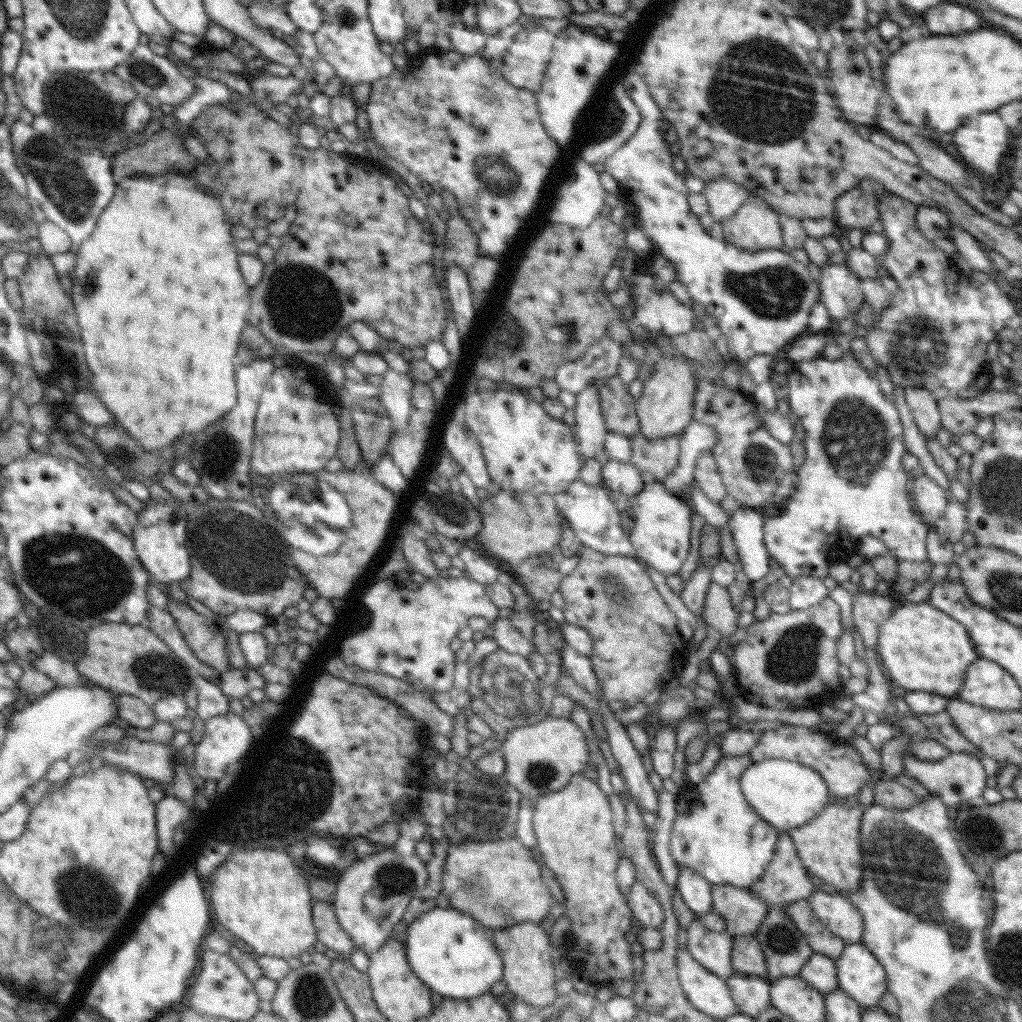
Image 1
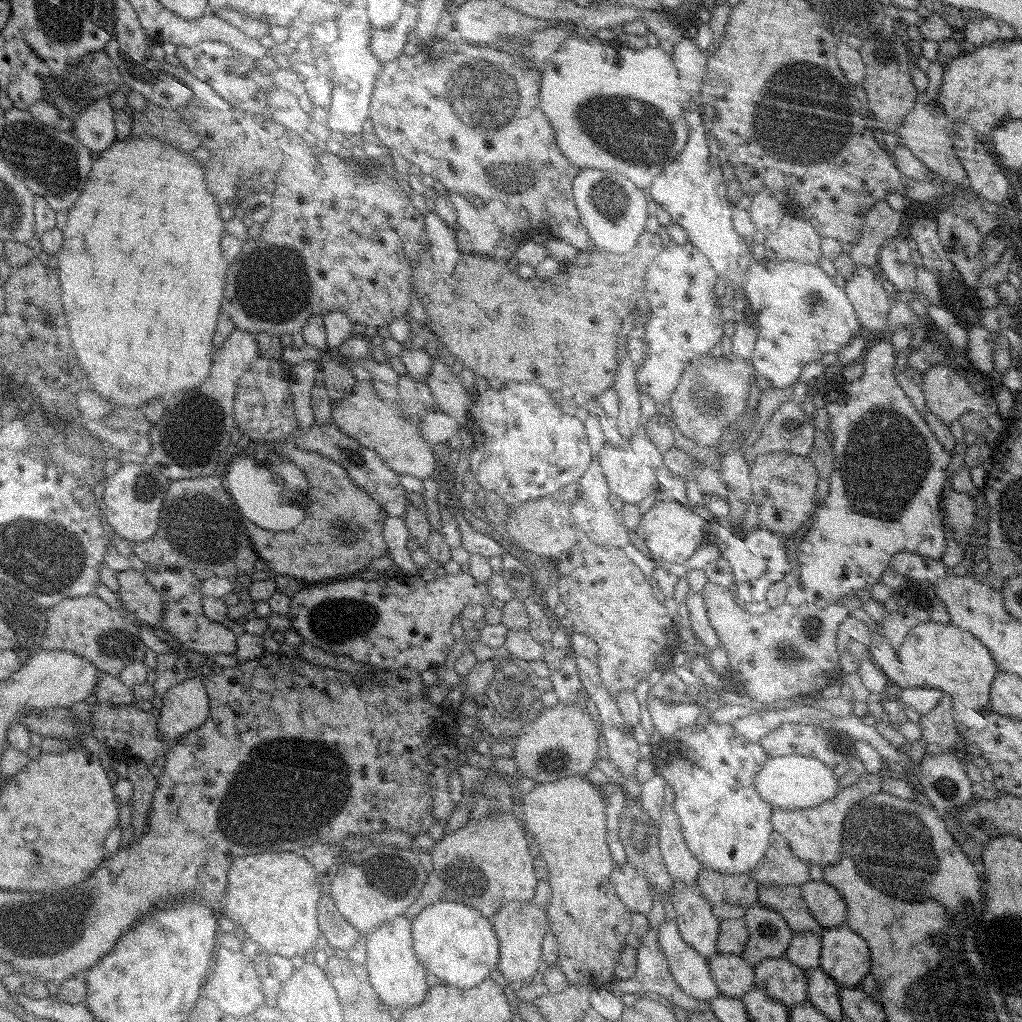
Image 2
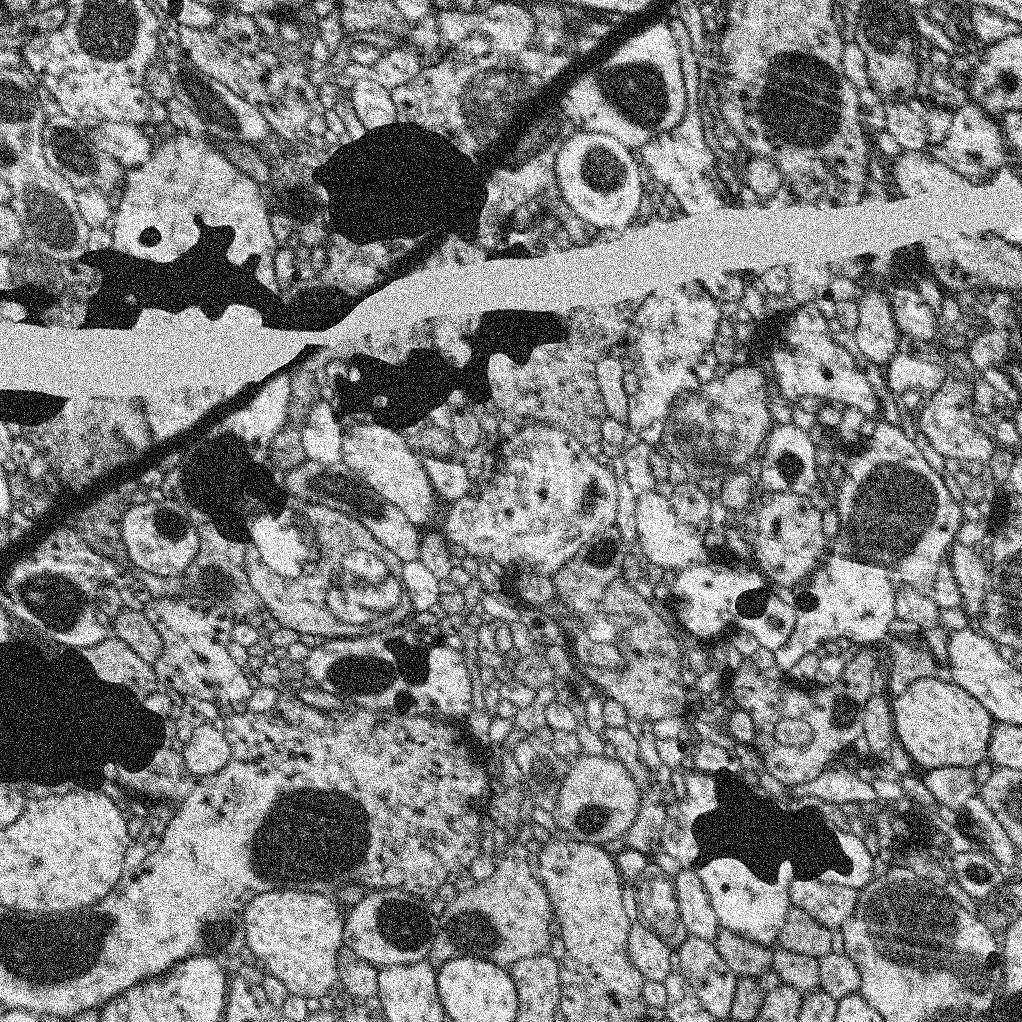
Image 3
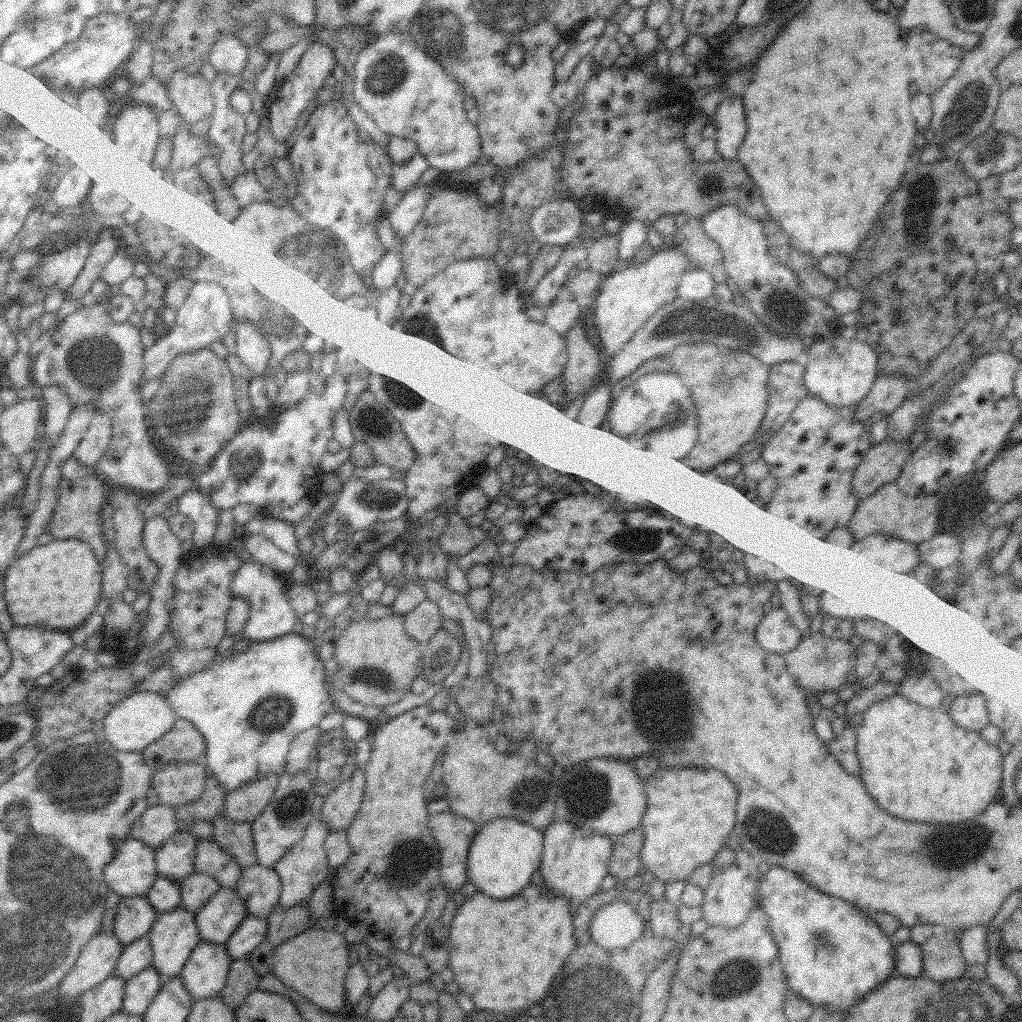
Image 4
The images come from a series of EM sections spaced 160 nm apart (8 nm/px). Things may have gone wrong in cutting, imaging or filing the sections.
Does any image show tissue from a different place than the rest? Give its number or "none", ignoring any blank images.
none

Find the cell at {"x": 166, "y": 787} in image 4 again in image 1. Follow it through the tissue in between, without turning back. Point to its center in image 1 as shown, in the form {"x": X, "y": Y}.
{"x": 785, "y": 880}

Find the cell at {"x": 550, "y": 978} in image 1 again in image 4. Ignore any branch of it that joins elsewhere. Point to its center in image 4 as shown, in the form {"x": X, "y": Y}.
{"x": 454, "y": 833}

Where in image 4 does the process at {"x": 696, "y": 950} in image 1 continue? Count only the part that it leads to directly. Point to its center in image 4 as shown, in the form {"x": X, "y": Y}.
{"x": 283, "y": 824}

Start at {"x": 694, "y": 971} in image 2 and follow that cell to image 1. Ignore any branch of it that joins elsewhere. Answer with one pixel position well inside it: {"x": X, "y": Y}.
{"x": 708, "y": 995}

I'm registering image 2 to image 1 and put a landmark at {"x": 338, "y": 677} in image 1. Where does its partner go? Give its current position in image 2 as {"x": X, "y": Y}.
{"x": 347, "y": 680}

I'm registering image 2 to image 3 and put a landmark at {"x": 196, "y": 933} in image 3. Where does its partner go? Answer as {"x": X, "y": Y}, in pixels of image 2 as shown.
{"x": 183, "y": 901}

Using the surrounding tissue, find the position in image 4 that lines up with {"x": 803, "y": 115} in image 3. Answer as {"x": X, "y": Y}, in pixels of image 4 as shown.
{"x": 201, "y": 6}

